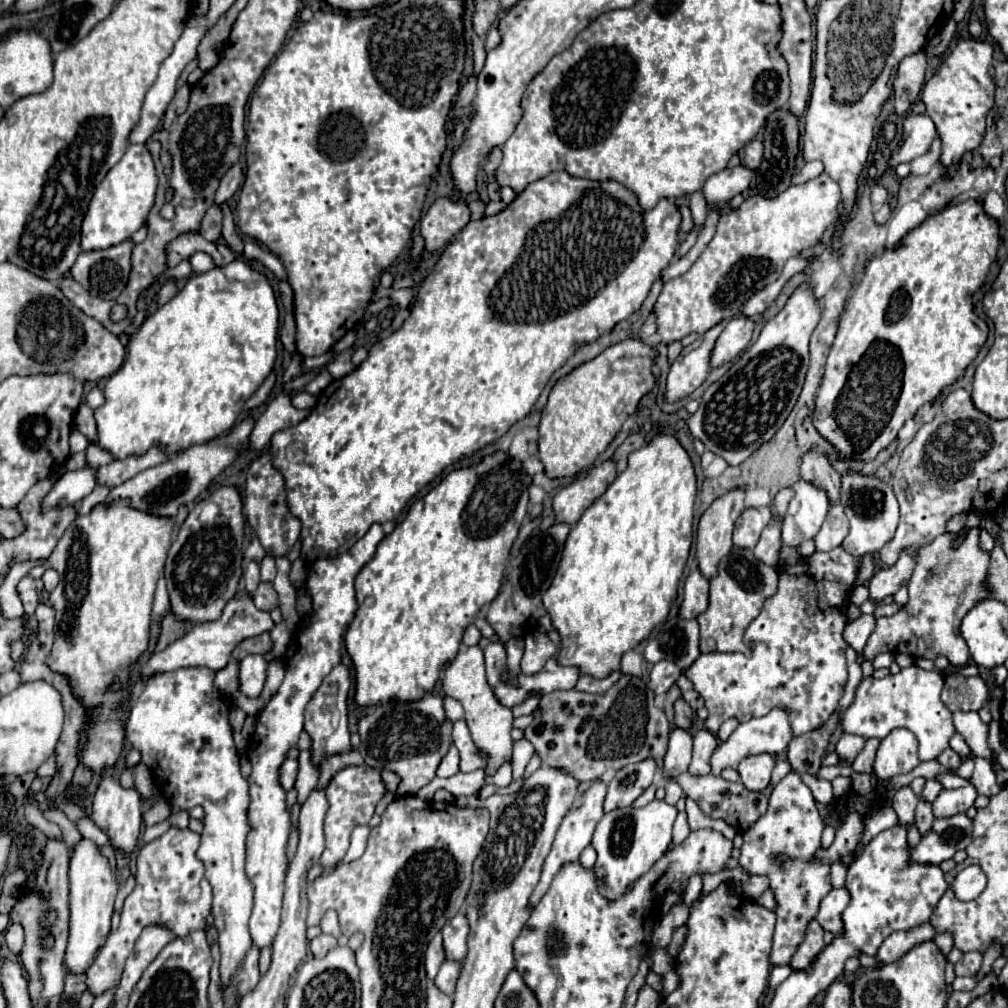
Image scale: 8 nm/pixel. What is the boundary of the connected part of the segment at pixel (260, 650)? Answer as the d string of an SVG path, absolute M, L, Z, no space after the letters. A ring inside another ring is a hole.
M265 632L265 634L261 634L261 636L253 636L253 638L243 640L243 642L233 650L233 658L235 658L235 660L243 660L247 654L267 654L267 652L271 652L271 648L273 648L271 636Z

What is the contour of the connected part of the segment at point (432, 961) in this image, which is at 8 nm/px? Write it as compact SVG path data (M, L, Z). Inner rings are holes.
M435 934L435 938L429 942L427 952L425 952L425 970L427 970L427 978L433 980L435 974L439 972L439 966L445 962L445 952L443 952L443 944L441 944L441 934Z

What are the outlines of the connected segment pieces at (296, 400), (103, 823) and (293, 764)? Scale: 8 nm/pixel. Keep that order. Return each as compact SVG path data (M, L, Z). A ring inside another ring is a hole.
M300 391L292 395L291 402L297 409L312 409L316 404L317 398L305 391Z
M103 776L97 794L93 798L93 812L91 820L95 826L99 826L103 832L107 832L111 846L123 850L125 854L131 854L137 850L139 834L141 834L141 796L137 790L125 790L113 776Z
M285 760L283 766L279 768L279 784L283 790L291 790L293 784L295 784L295 778L297 778L297 770L299 770L299 764L297 760Z

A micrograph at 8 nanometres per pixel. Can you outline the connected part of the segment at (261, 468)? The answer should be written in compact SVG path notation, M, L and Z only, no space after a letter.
M265 452L261 454L247 472L247 484L245 484L245 500L243 500L243 512L247 516L247 522L255 530L261 546L265 548L267 554L273 558L287 556L293 548L293 544L299 540L301 532L301 522L289 514L287 502L285 502L285 482L283 476L273 468L271 464L271 454Z

